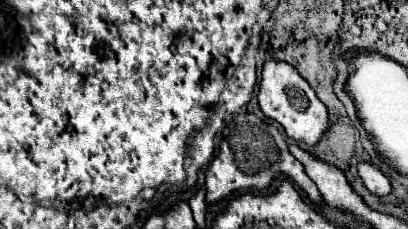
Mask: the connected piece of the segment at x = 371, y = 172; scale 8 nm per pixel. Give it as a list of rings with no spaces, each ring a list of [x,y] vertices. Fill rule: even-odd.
[[[360,162],[358,164],[358,174],[360,178],[364,180],[364,186],[376,194],[376,196],[386,196],[392,192],[392,184],[390,180],[374,166],[374,164],[368,164],[368,162]]]

